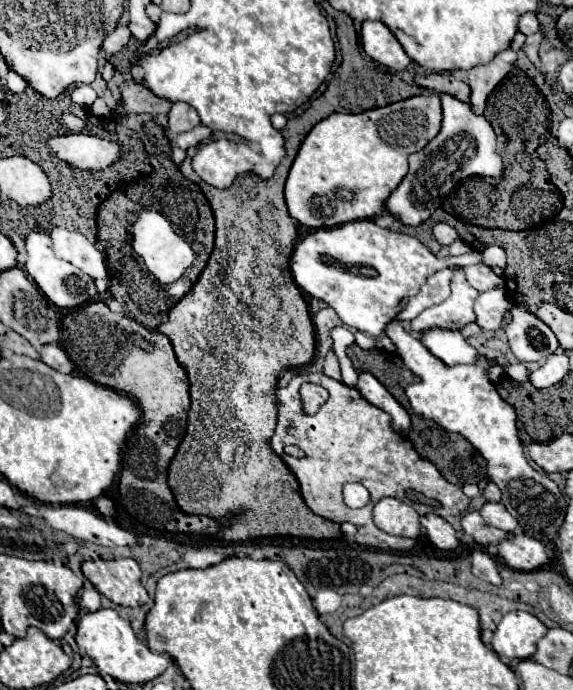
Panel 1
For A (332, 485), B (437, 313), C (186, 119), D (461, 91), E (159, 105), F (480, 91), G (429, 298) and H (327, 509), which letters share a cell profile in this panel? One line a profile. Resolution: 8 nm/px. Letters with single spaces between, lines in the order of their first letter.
A H
B
C
D
E
F
G

